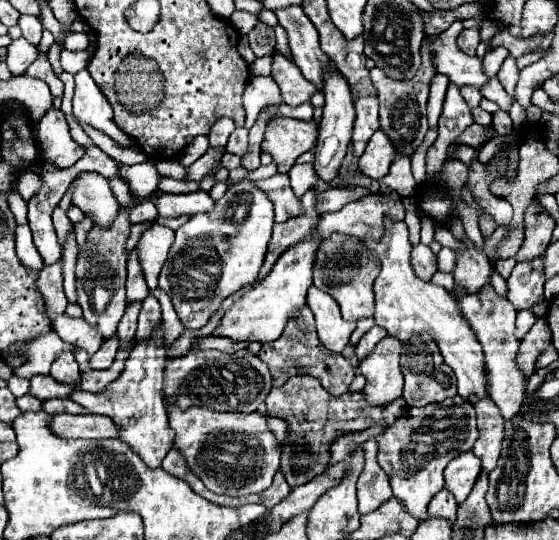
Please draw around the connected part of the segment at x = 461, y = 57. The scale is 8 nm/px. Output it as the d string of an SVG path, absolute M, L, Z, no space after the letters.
M457 19L447 31L441 33L441 45L433 49L437 53L437 71L447 75L455 85L471 85L481 89L489 77L483 71L483 63L477 57L469 57L457 49L455 41L463 31L463 21Z

